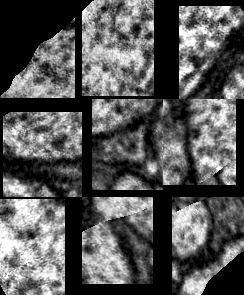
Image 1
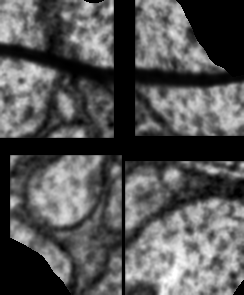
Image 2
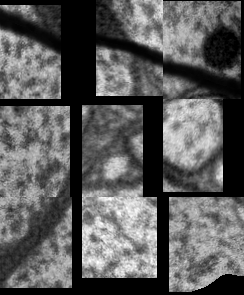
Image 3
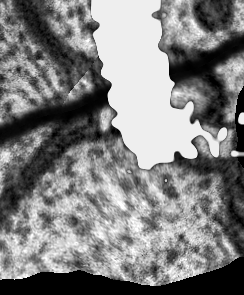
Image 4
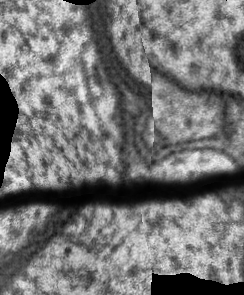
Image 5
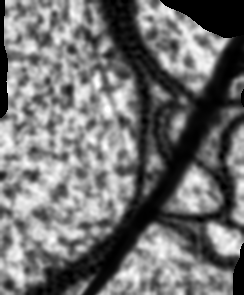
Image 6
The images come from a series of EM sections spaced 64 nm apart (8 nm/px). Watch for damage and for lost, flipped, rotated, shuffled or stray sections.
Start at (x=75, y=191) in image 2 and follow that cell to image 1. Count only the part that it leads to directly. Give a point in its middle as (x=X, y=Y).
(x=178, y=219)

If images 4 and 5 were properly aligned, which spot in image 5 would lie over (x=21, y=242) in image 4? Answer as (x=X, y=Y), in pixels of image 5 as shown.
(x=38, y=289)

